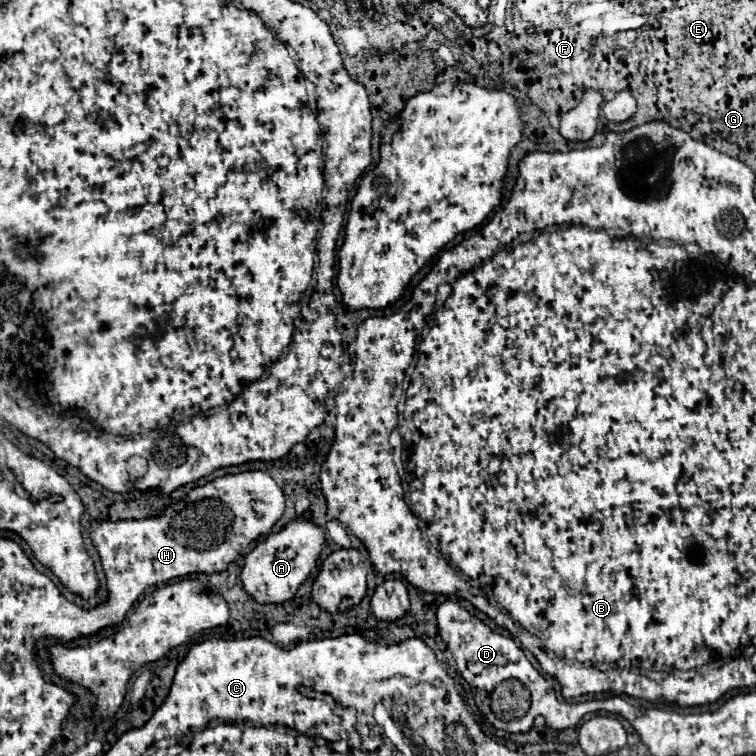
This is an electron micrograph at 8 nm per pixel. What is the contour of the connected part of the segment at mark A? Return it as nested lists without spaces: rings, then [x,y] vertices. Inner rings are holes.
[[[297,519],[283,527],[279,533],[269,535],[263,543],[259,543],[249,555],[245,557],[245,567],[241,571],[243,589],[257,601],[257,603],[283,603],[291,599],[299,585],[309,577],[311,569],[317,565],[321,555],[325,537],[319,525]]]

